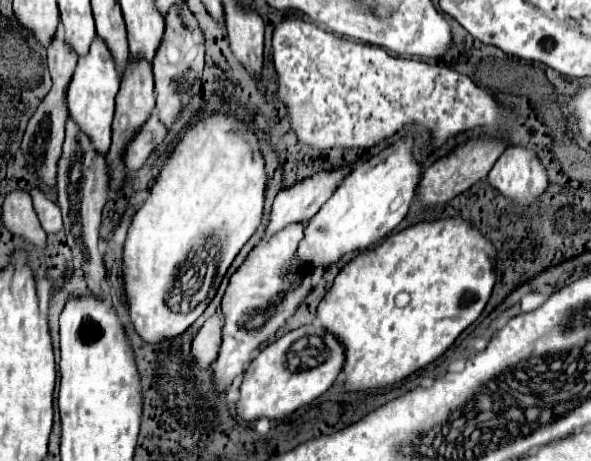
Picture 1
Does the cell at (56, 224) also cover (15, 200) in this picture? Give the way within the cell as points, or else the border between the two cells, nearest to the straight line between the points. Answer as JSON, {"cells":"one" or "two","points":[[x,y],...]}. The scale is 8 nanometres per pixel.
{"cells":"two","points":[[29,191],[31,195],[31,200],[33,201],[34,211],[38,214],[40,225],[47,234]]}

